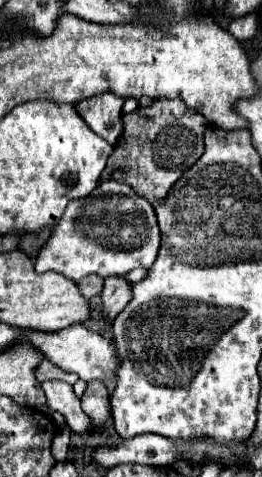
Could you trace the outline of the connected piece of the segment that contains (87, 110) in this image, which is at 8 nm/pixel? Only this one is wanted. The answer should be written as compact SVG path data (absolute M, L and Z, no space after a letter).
M108 92L94 98L86 98L74 108L98 136L116 146L122 136L122 106L124 98L116 96L114 92Z

